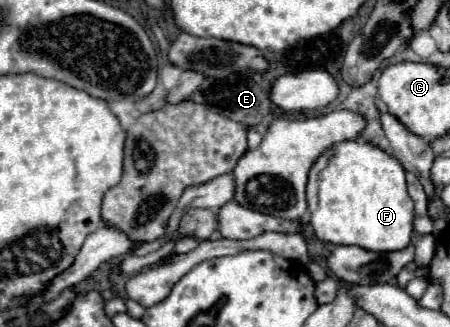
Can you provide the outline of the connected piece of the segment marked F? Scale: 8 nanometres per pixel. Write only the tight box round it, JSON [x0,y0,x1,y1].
[308,140,414,252]

